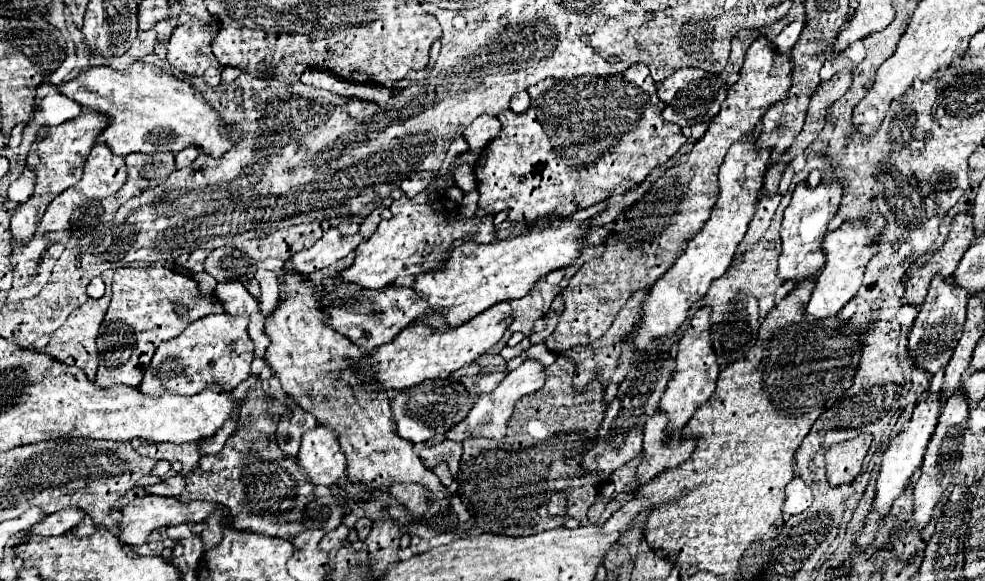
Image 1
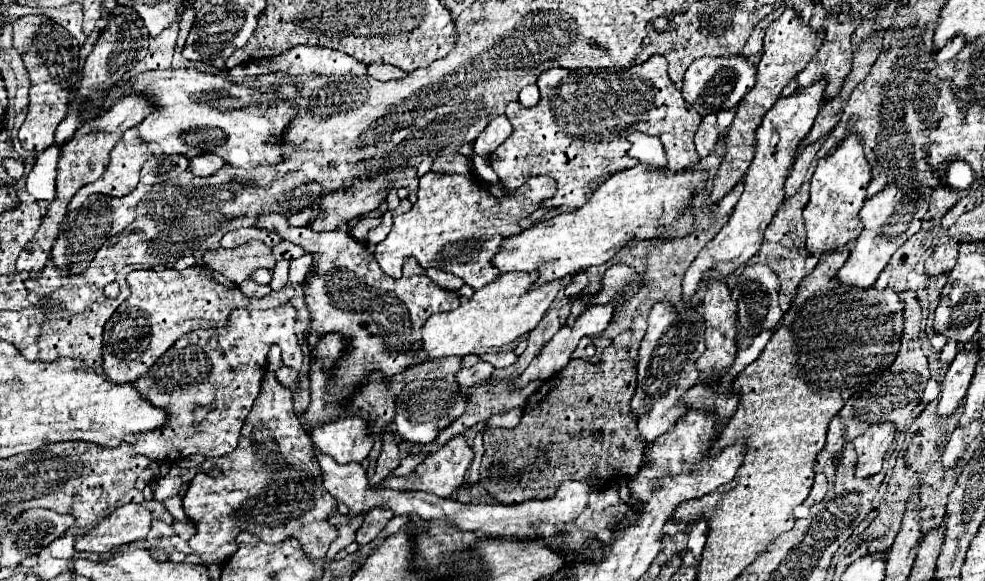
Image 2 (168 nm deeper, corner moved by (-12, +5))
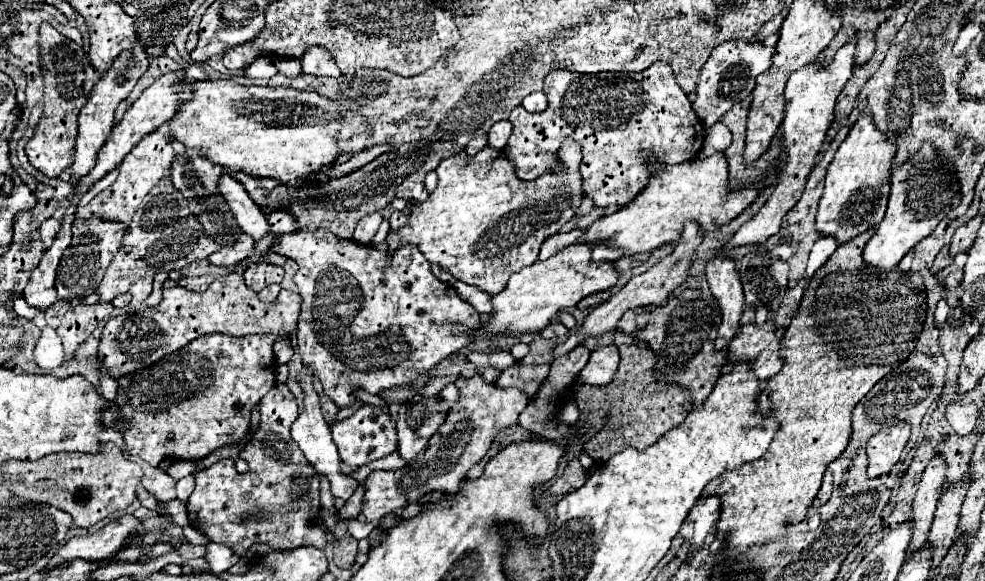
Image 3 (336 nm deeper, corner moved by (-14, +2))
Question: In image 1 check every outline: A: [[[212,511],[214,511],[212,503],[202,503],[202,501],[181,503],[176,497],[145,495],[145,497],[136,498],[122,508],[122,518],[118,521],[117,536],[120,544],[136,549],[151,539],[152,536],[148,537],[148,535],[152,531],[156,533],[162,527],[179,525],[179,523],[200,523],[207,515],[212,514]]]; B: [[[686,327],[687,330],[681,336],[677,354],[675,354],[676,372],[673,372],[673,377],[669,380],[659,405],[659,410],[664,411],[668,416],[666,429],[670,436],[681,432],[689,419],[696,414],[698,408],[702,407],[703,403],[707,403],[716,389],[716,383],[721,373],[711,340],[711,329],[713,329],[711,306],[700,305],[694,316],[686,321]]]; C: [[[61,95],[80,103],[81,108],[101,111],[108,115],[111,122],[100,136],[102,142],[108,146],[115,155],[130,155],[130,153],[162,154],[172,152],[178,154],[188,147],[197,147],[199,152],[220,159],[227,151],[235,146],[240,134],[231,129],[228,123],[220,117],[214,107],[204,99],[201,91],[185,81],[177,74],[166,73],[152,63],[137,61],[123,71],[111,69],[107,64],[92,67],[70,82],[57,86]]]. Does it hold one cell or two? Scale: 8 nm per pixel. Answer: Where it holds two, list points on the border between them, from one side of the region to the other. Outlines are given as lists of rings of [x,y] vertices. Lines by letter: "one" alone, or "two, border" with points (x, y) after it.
A: one
B: one
C: one

